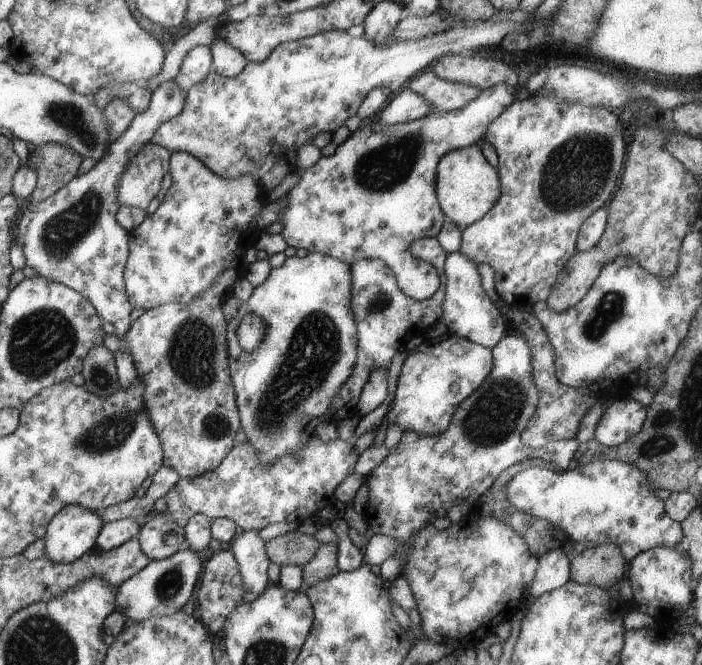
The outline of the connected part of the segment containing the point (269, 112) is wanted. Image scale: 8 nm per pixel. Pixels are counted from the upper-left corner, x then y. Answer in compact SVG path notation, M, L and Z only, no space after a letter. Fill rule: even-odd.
M496 10L496 14L488 20L469 20L462 22L461 25L456 24L452 26L450 30L441 35L434 35L431 37L424 37L418 40L402 39L393 40L392 42L386 42L382 44L374 43L368 40L366 37L351 37L346 31L323 31L317 35L306 37L297 41L286 41L278 46L272 52L268 59L262 62L247 62L245 70L240 75L235 77L223 77L218 73L212 71L201 83L193 84L188 90L185 96L185 105L182 112L167 120L158 130L157 134L153 136L152 142L156 145L166 147L167 149L174 151L183 150L186 152L194 153L194 157L203 160L208 168L211 168L218 176L225 177L227 180L234 180L242 175L252 175L258 182L262 193L267 194L268 191L274 190L284 177L290 173L290 170L296 165L296 150L306 146L306 144L313 144L313 140L322 133L334 133L340 126L344 125L344 122L351 116L357 114L360 110L361 104L365 100L365 96L369 94L373 88L376 87L388 87L389 89L398 90L402 84L408 84L411 78L415 78L418 72L422 72L428 64L432 64L434 58L442 58L448 54L458 55L470 55L473 52L478 51L478 48L488 48L488 46L498 46L504 36L513 30L523 32L527 34L532 30L533 16L525 15L521 11L503 11Z

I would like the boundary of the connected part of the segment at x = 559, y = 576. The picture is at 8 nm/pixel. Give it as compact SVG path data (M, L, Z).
M562 548L546 552L540 557L534 584L528 591L529 601L537 599L552 589L560 588L571 580L571 560Z

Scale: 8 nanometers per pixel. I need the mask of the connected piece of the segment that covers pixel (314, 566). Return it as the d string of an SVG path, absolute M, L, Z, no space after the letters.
M338 543L321 544L314 558L308 564L302 566L303 586L298 591L304 592L306 587L311 587L314 583L322 582L340 571L337 565L338 546Z

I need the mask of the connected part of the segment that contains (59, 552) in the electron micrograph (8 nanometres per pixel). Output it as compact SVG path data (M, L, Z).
M79 504L66 506L48 524L45 556L55 563L71 563L91 554L105 524L98 512Z

